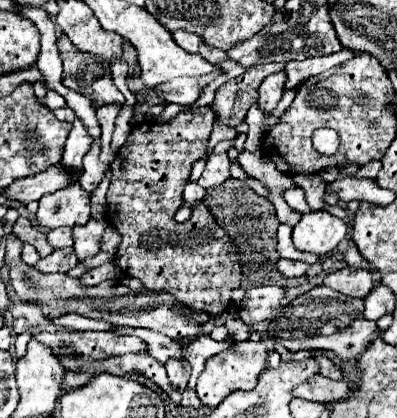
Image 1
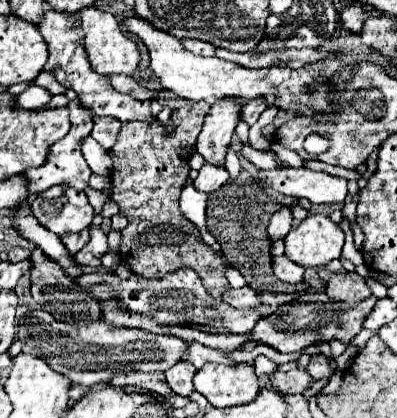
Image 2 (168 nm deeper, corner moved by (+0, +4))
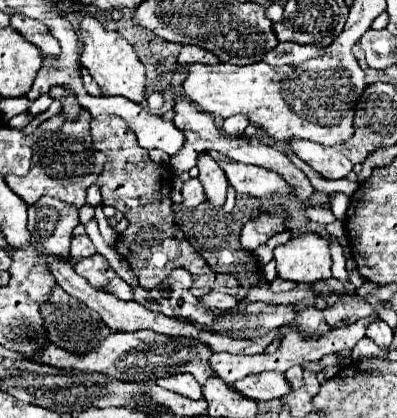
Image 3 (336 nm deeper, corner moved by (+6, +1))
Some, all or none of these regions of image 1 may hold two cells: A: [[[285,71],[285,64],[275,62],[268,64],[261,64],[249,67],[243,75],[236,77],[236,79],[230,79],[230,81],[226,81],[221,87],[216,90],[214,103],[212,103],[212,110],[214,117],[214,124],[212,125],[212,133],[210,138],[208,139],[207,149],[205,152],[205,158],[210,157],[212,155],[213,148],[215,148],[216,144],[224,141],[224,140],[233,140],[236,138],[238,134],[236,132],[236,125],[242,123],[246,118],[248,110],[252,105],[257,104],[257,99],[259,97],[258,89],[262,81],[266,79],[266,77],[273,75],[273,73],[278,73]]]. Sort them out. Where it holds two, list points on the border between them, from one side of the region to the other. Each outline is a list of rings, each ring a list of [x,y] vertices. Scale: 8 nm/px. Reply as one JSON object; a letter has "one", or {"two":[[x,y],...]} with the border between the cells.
{"A":{"two":[[215,113],[215,116],[221,122],[235,129]]}}

